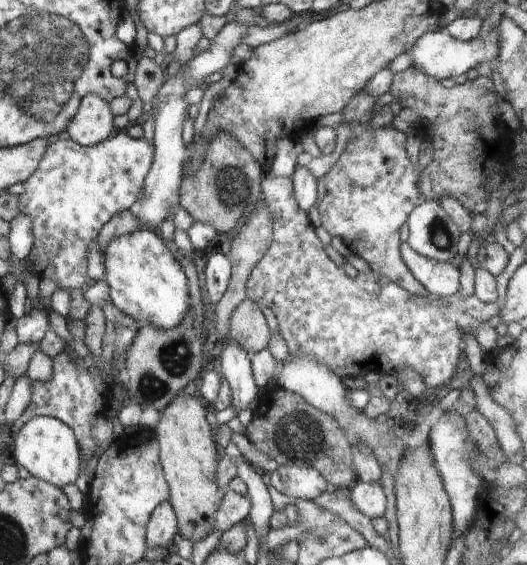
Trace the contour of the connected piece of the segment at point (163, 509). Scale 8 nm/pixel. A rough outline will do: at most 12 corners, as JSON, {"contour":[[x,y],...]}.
{"contour":[[169,500],[151,513],[147,547],[164,547],[178,533],[176,514]]}

